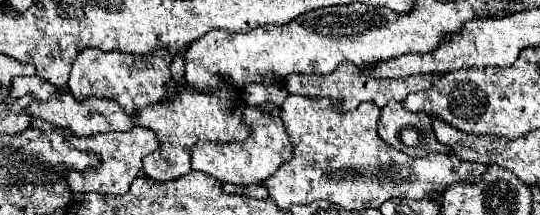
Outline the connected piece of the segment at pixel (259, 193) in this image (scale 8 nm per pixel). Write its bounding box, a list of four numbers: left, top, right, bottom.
[223,184,267,198]

